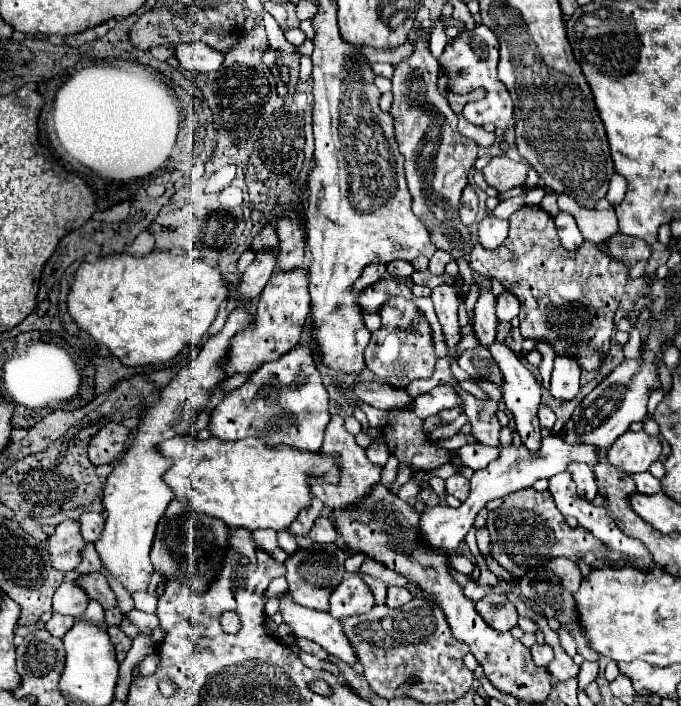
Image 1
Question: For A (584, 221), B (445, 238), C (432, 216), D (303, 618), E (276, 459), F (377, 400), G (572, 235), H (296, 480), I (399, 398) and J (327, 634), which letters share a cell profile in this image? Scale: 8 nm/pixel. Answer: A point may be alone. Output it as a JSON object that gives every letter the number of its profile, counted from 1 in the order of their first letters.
{"A":1,"B":2,"C":2,"D":3,"E":4,"F":5,"G":6,"H":4,"I":5,"J":3}

